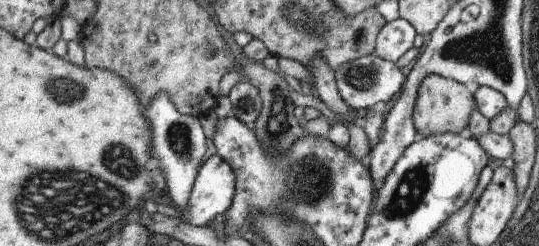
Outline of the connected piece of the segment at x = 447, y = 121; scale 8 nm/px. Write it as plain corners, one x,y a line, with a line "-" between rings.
429,74
418,89
412,120
418,131
418,138
448,133
461,134
468,128
475,109
473,95
465,84
437,74

